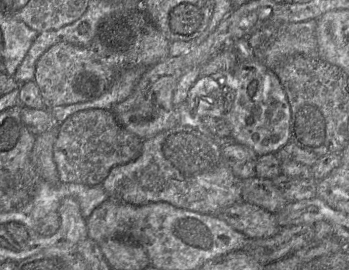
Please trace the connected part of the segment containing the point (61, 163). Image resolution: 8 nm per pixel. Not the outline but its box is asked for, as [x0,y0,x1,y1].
[53,110,142,186]

